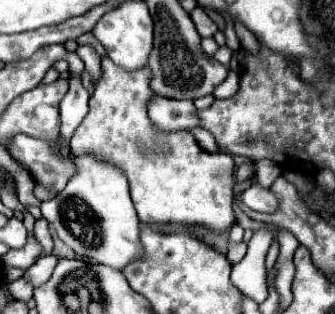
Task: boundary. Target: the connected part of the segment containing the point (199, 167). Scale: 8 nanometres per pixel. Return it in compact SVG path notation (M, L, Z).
M110 57L102 59L102 75L96 81L94 95L90 97L90 111L74 131L70 149L72 155L96 153L98 157L124 169L134 207L138 211L140 223L180 223L180 225L200 225L210 233L224 233L238 223L232 197L234 197L234 161L228 153L208 153L204 151L192 133L174 133L174 135L156 135L148 119L148 103L156 95L150 89L152 71L142 67L138 71L124 71Z

